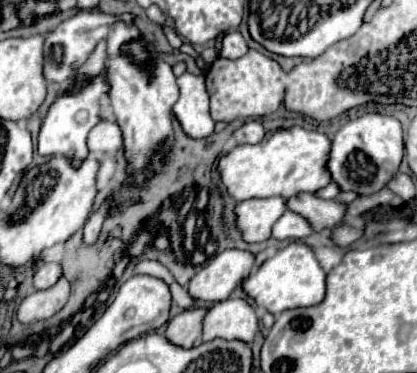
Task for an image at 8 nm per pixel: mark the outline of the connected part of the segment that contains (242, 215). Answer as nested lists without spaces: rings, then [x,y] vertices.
[[[265,198],[265,200],[243,200],[235,206],[237,228],[243,234],[245,242],[263,242],[271,236],[271,226],[285,212],[283,198]]]

